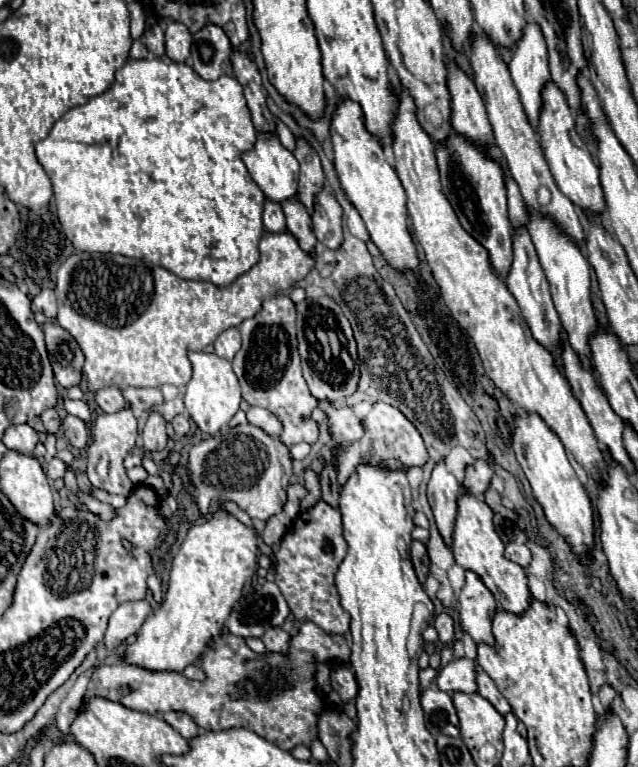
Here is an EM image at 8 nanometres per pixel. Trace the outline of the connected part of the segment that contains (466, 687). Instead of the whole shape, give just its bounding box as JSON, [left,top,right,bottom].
[437,659,477,693]

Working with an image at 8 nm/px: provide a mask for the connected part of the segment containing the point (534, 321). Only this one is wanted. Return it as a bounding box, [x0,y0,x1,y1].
[505,227,561,359]

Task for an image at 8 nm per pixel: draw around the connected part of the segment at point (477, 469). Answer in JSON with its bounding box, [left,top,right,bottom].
[463,459,493,497]

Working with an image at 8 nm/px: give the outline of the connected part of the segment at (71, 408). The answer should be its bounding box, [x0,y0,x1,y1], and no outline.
[63,397,91,423]

